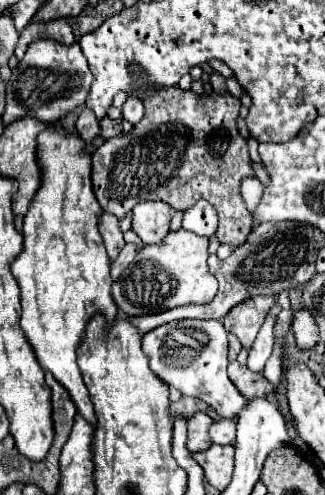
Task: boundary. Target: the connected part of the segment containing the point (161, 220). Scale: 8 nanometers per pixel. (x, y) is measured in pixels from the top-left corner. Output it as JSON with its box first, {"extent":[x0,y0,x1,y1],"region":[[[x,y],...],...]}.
{"extent":[133,200,175,244],"region":[[[145,200],[133,208],[133,230],[143,244],[159,244],[169,232],[175,210],[159,200]]]}

